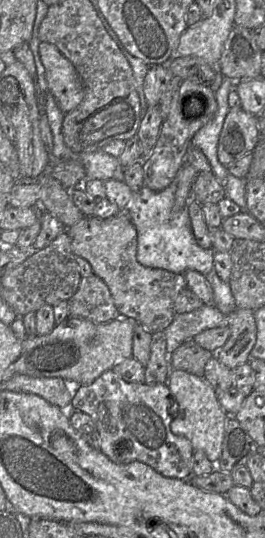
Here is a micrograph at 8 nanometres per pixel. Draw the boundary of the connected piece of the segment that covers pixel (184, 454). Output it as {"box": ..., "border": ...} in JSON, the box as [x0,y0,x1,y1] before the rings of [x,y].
{"box":[71,369,194,480],"border":[[[112,369],[103,372],[89,385],[77,387],[71,410],[88,414],[100,436],[100,450],[118,464],[144,463],[164,477],[188,480],[192,474],[194,449],[190,441],[172,433],[170,424],[178,405],[167,383],[127,382]]]}

